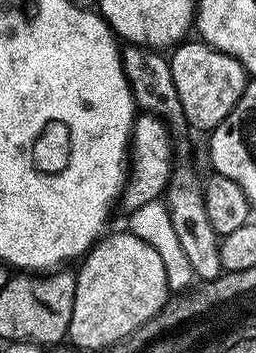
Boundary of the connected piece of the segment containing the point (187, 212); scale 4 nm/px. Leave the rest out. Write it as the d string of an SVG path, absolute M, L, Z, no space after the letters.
M126 44L121 47L121 51L122 67L126 69L126 79L132 88L135 107L139 111L146 111L161 118L166 123L170 137L173 139L173 153L176 155L178 163L173 167L170 174L169 186L167 186L164 193L166 207L172 216L172 228L176 228L176 237L180 239L180 244L183 246L184 252L188 255L188 264L192 264L192 272L194 273L195 279L207 282L213 278L219 278L224 273L220 264L220 248L218 247L220 235L216 232L216 228L212 228L212 224L208 220L206 197L201 190L200 182L198 186L193 168L186 163L190 158L190 134L192 135L192 130L191 127L186 125L184 108L180 108L180 96L176 96L176 84L172 84L170 59L161 49L151 48L149 46Z

